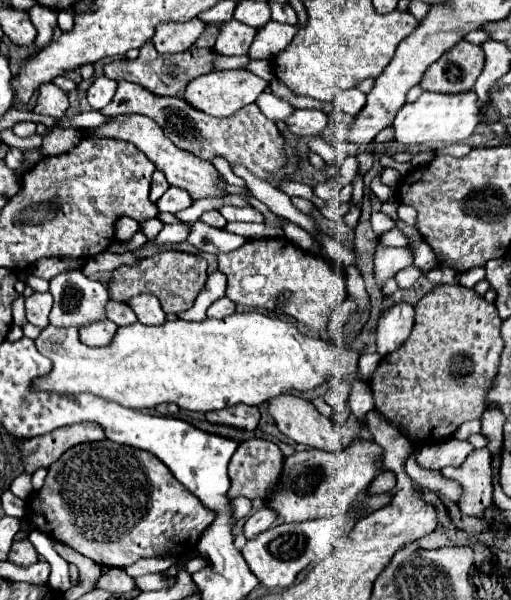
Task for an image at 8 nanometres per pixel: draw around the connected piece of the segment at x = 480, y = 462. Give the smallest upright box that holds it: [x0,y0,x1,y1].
[442,448,492,516]

